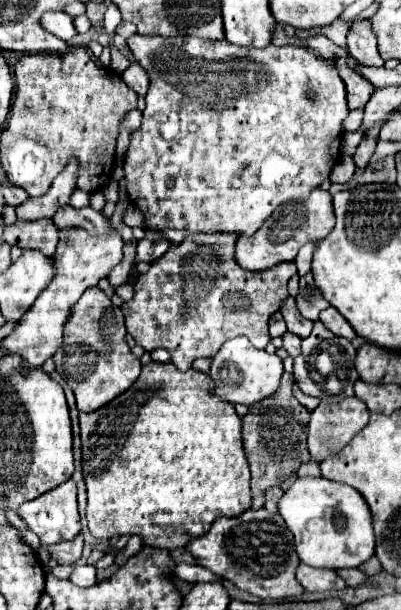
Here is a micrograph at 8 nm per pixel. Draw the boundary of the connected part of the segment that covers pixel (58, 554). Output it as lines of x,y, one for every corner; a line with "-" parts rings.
82,533
78,534
74,540
64,541
48,548
48,552
52,554
52,558
58,564
74,564
78,562
82,556
84,547
84,537

